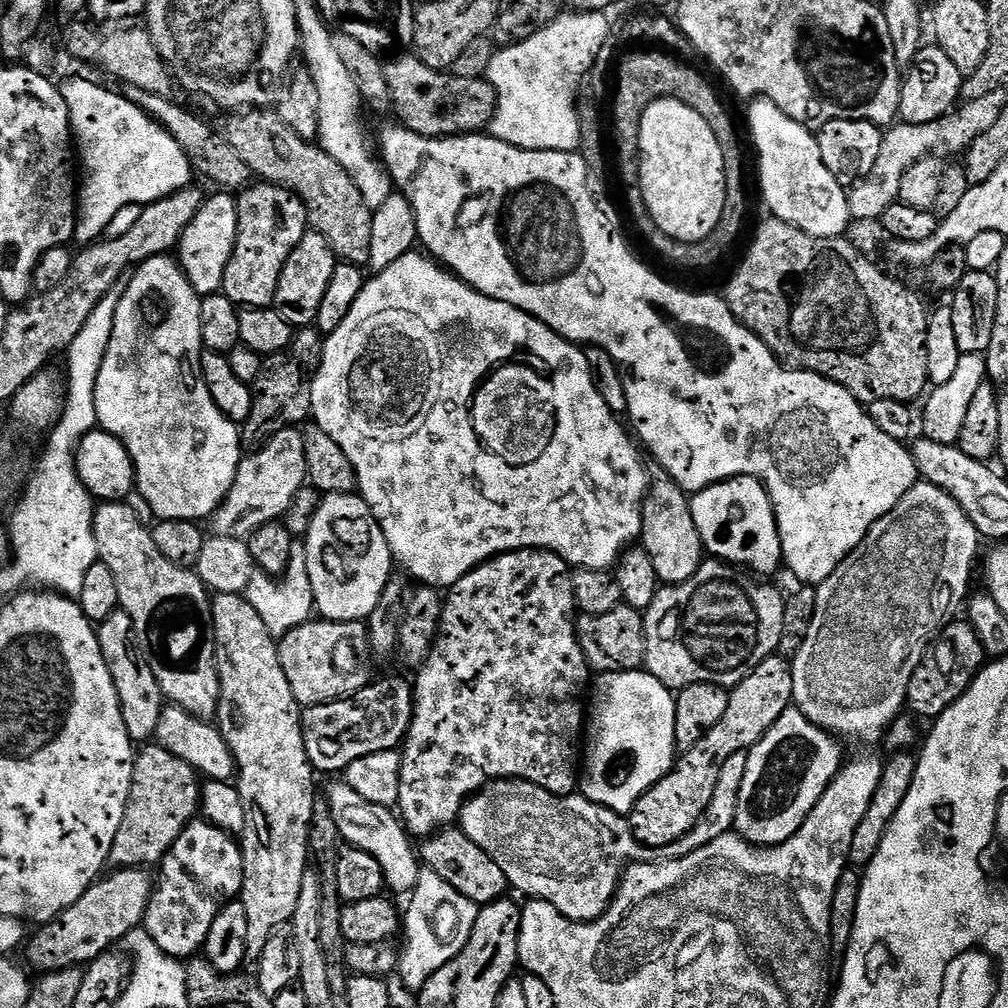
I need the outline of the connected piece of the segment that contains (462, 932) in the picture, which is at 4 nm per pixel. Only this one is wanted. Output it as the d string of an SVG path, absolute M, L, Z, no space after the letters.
M427 866L421 869L410 896L413 899L402 918L406 944L398 960L398 976L401 976L406 987L418 992L434 973L465 948L480 908Z

